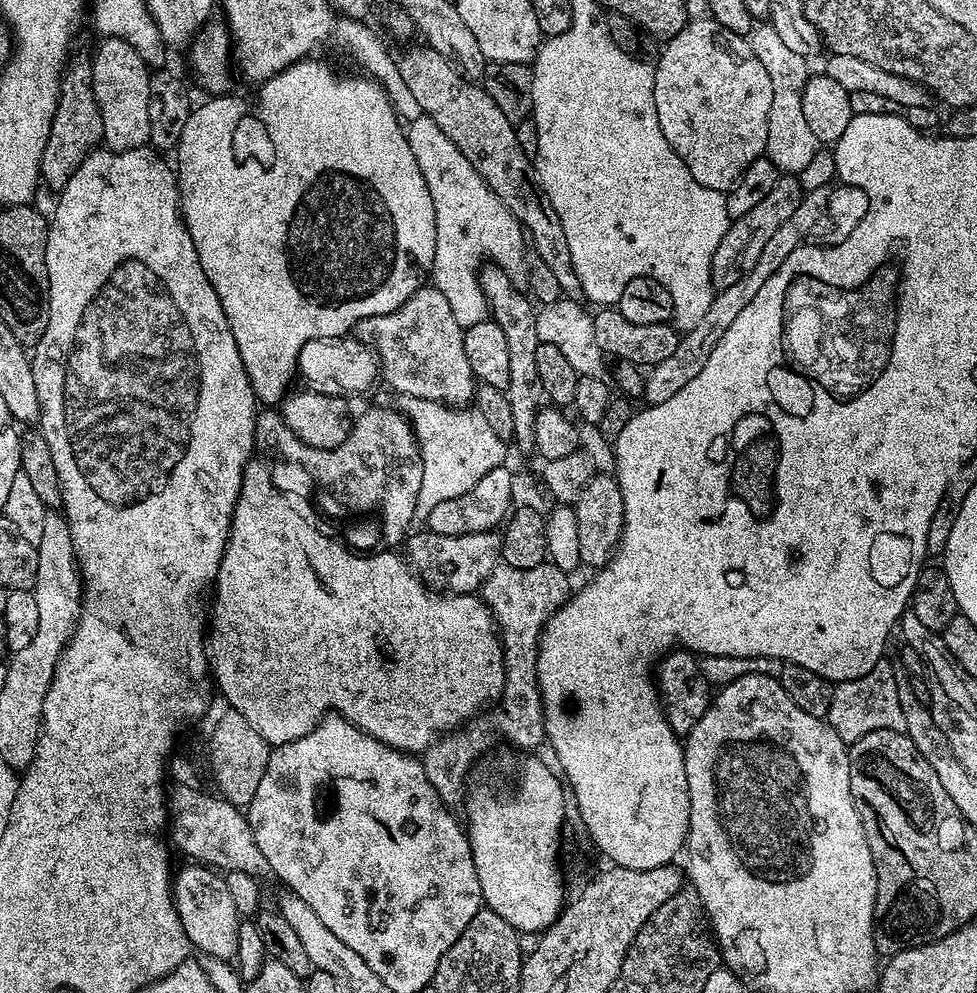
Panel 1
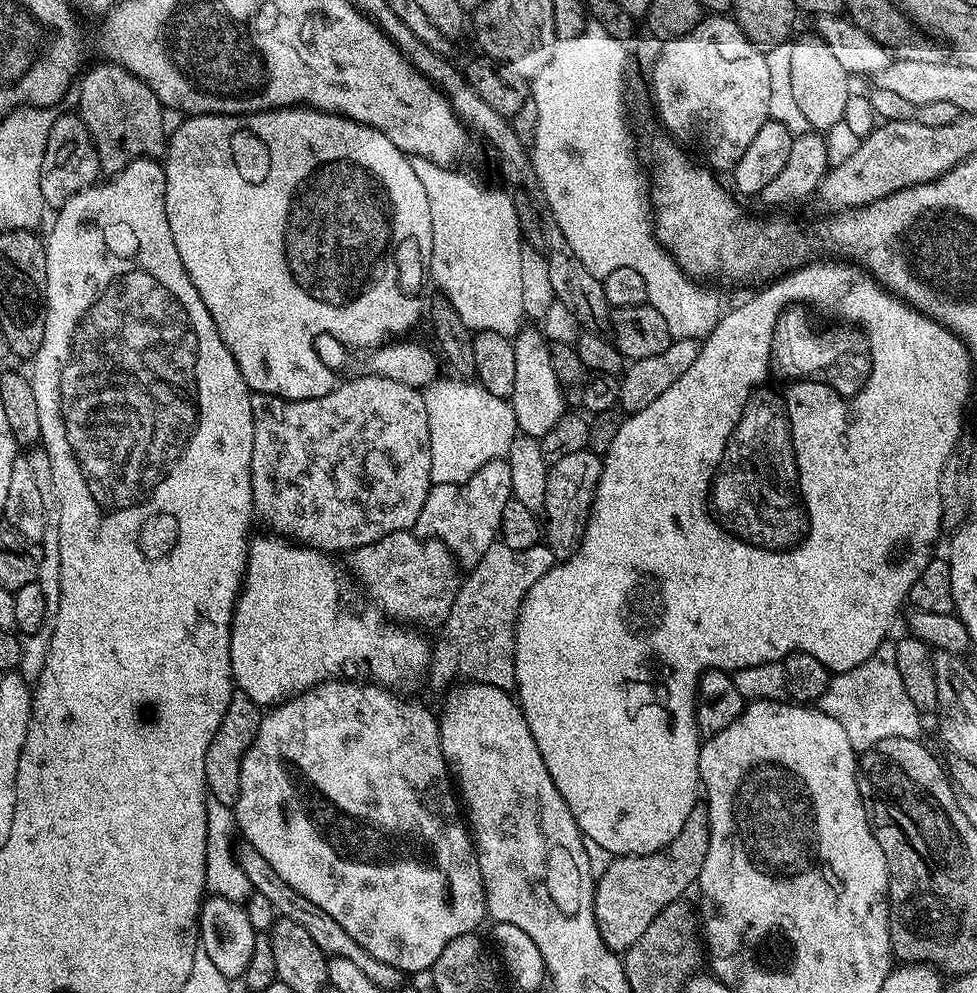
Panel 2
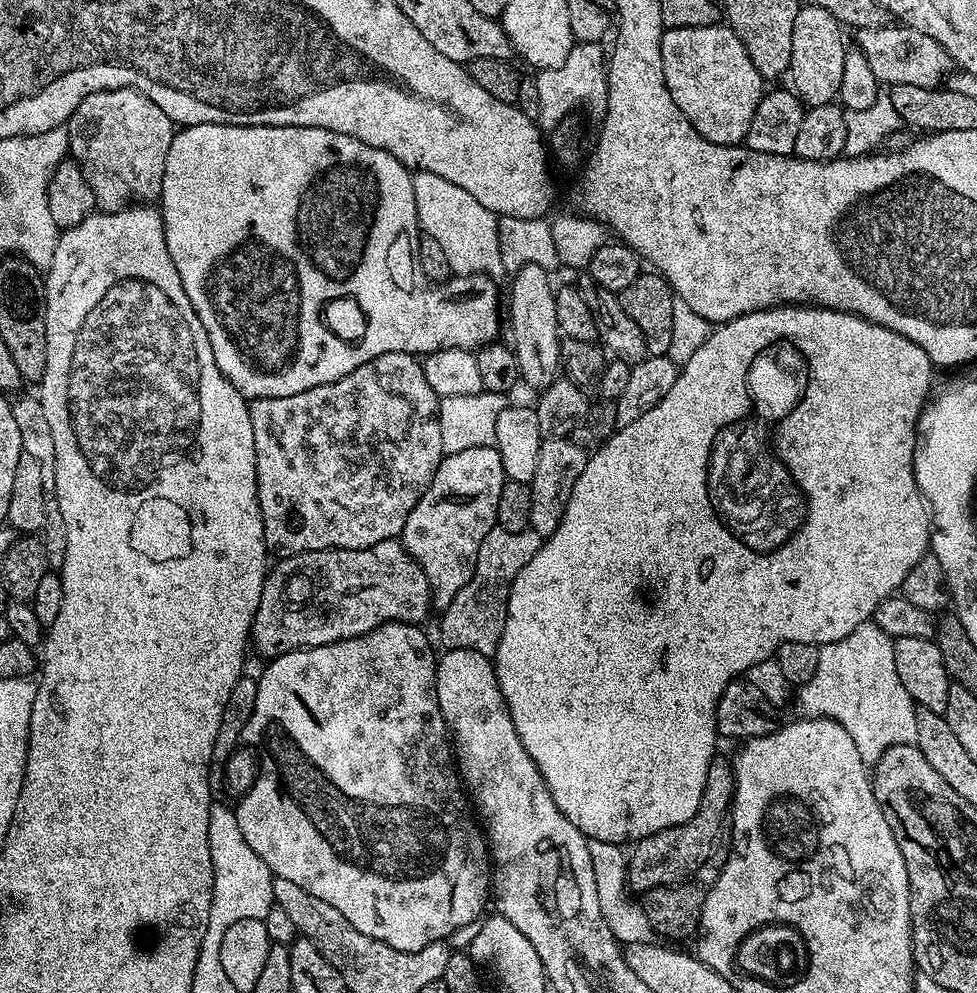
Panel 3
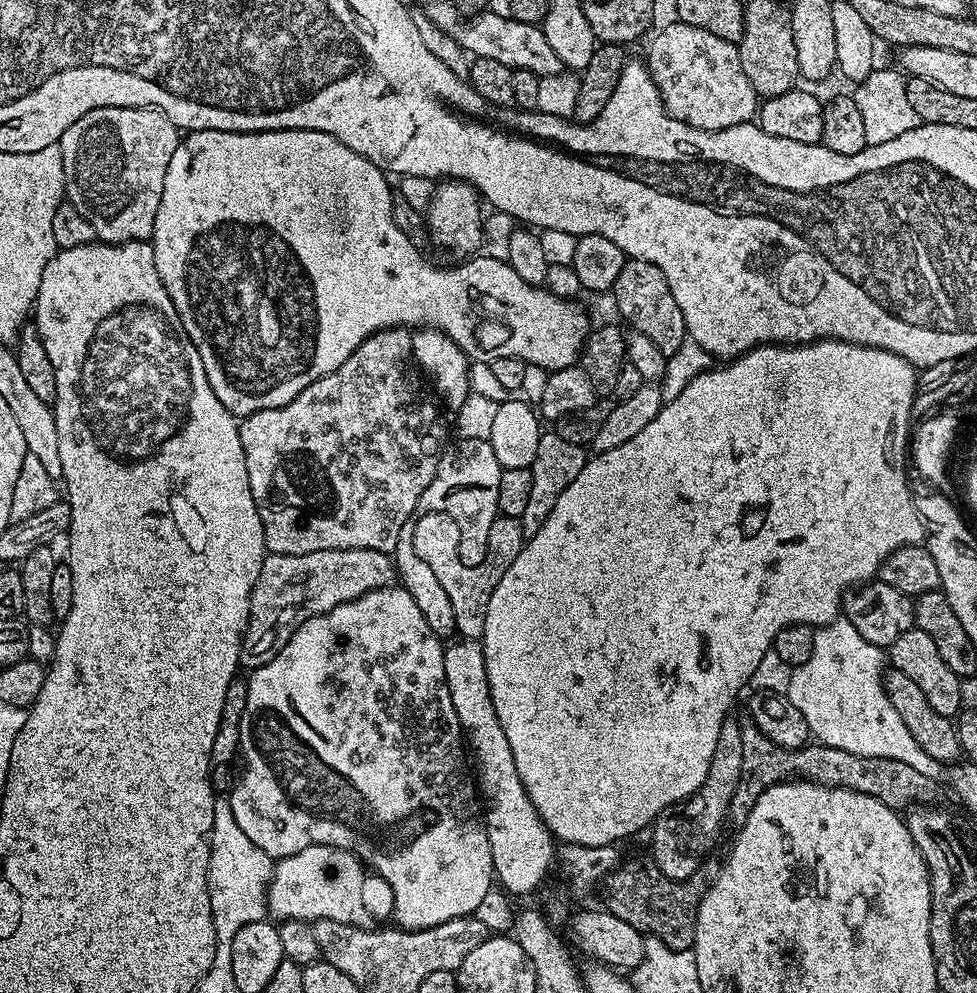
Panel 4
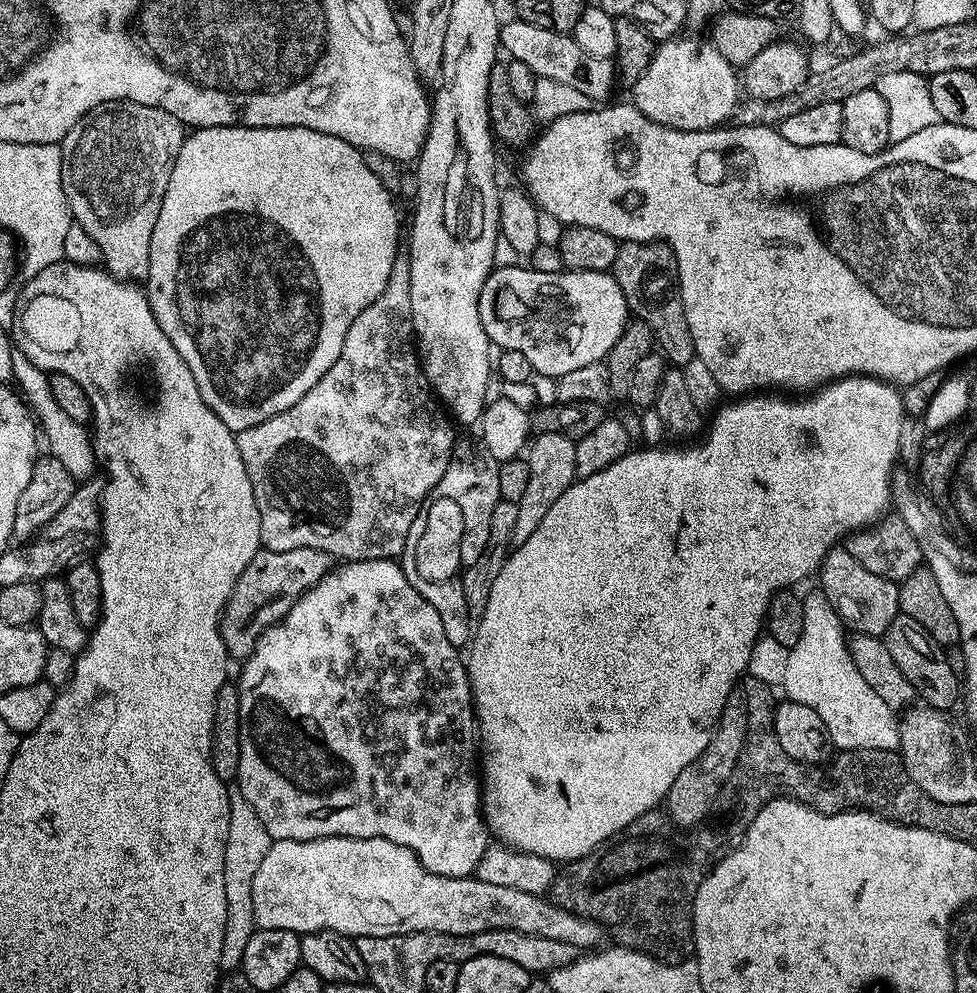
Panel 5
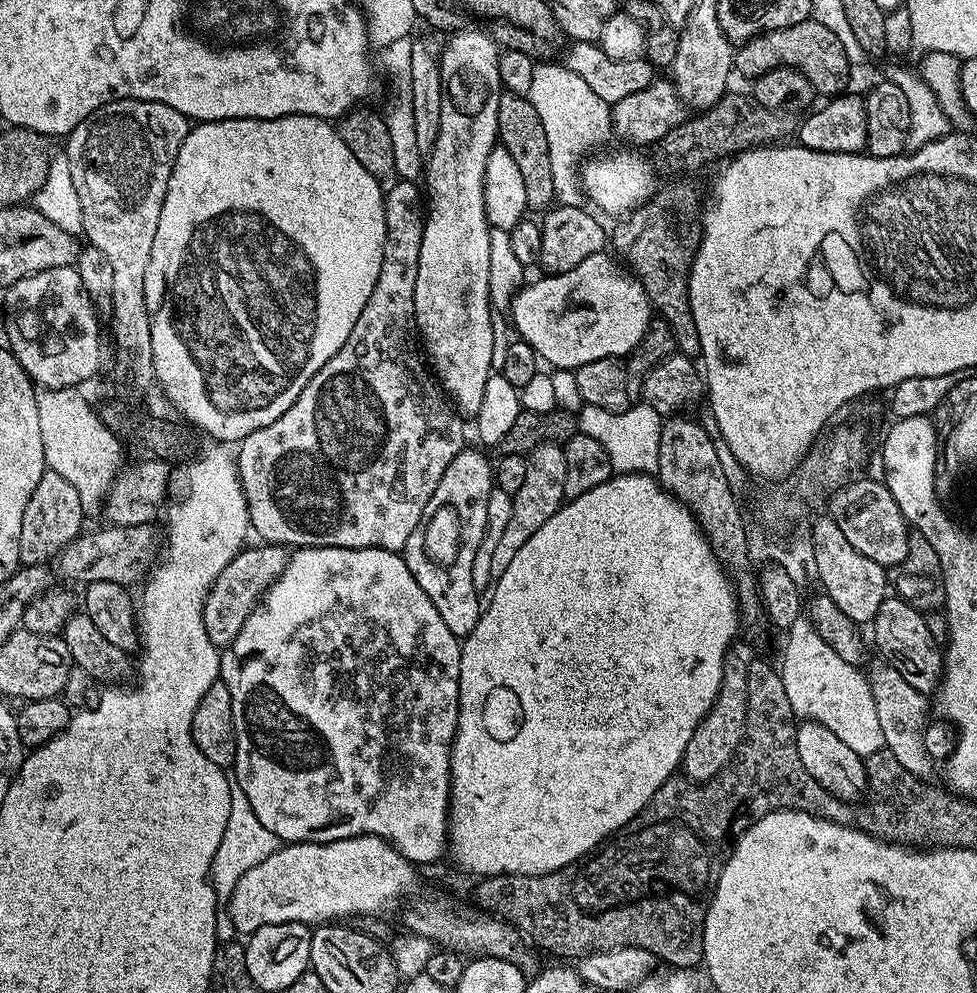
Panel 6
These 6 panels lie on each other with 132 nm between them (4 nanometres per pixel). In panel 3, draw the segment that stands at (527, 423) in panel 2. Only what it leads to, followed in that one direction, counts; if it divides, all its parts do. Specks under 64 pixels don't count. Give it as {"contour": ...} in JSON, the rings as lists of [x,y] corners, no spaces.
{"contour":[[[522,266],[512,277],[512,289],[506,292],[506,320],[512,323],[510,343],[516,349],[520,379],[526,385],[541,390],[558,376],[562,363],[560,357],[561,334],[558,314],[554,314],[556,288],[549,271],[542,266]]]}

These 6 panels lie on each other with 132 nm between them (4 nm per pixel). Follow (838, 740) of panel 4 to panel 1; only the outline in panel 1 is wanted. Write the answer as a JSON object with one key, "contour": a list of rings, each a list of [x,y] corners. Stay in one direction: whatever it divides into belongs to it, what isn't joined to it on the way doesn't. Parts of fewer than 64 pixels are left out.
{"contour":[[[882,659],[862,678],[841,680],[833,687],[830,710],[826,717],[832,729],[842,738],[845,745],[850,746],[858,738],[870,734],[874,730],[894,730],[903,732],[906,718],[902,714],[902,706],[898,702],[898,686],[896,685],[897,669]]]}

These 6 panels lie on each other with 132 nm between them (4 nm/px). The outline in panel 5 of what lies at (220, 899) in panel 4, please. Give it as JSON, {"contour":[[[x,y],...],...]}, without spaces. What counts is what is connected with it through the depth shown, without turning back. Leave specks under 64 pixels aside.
{"contour":[[[229,787],[230,798],[230,830],[226,834],[226,854],[224,855],[224,877],[226,878],[226,934],[222,938],[220,963],[225,969],[236,970],[241,967],[246,946],[250,938],[258,931],[254,918],[254,902],[252,901],[252,883],[254,874],[258,874],[258,865],[266,858],[266,850],[270,850],[273,838],[258,822],[258,814],[240,794],[239,787]]]}

